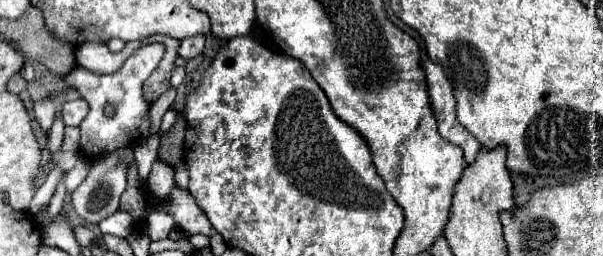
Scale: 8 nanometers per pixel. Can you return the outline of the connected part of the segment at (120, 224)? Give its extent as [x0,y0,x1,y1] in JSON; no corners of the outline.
[99,211,132,236]

